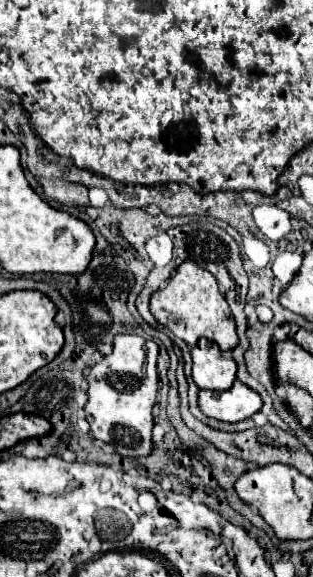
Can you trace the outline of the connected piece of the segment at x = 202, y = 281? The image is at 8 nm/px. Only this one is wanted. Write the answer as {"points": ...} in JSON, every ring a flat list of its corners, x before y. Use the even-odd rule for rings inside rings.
{"points":[[185,260,169,284,151,296,151,314,155,320,171,330,177,338,185,340,189,346,197,344,197,338,209,338,219,344,221,350,233,350,239,344,239,336,235,332,235,322,231,320,231,310,227,306,225,296,217,288,217,280,211,272,199,268,195,262]]}

